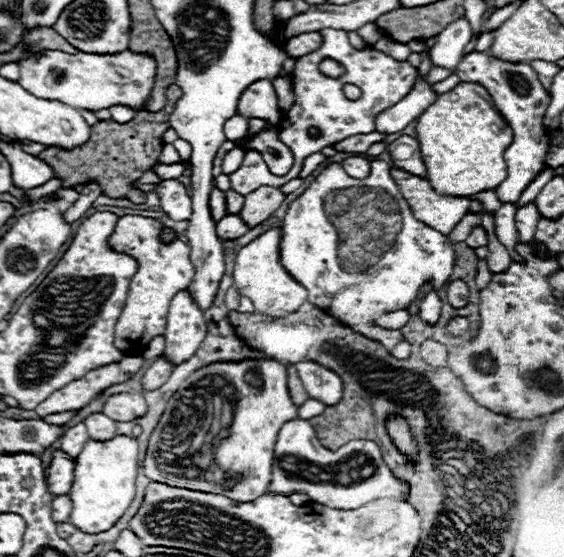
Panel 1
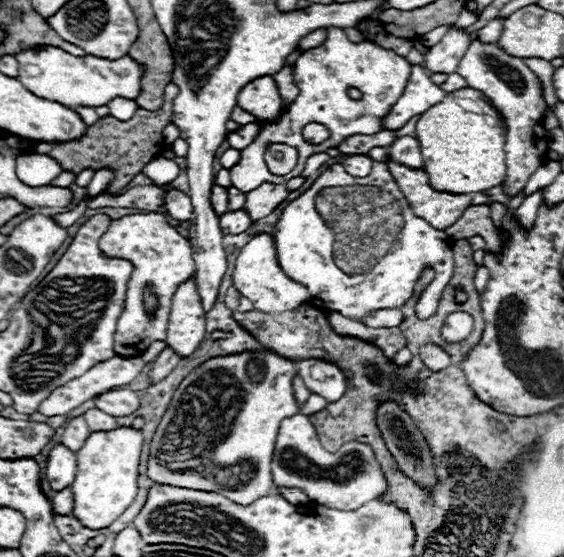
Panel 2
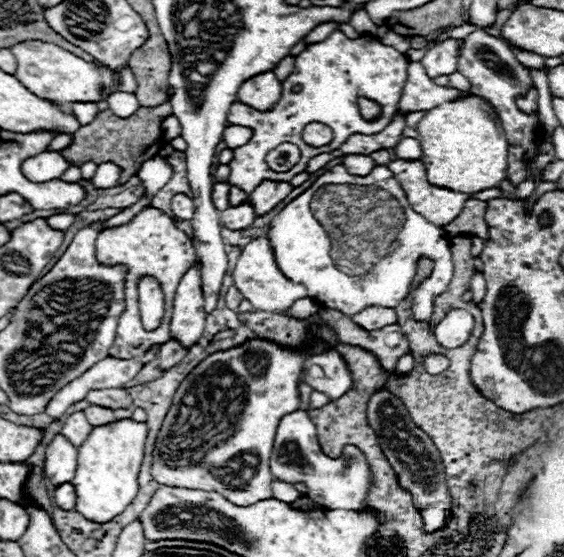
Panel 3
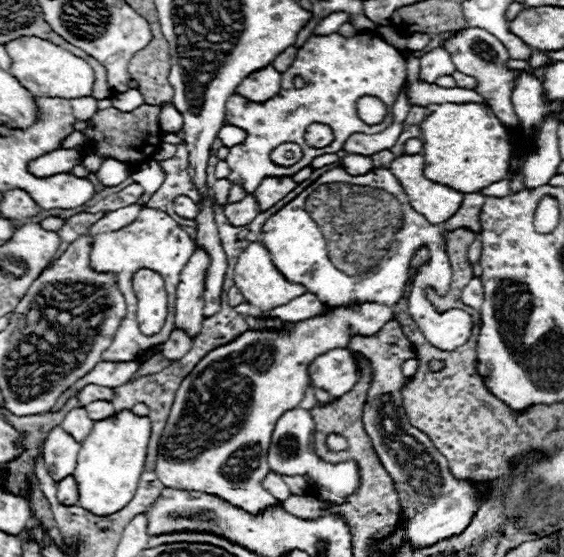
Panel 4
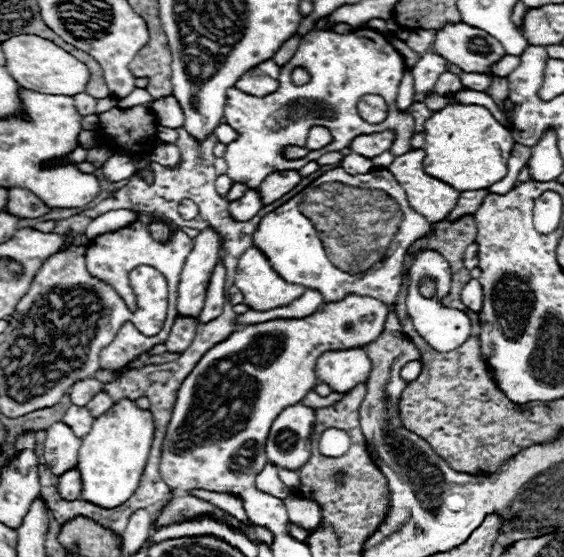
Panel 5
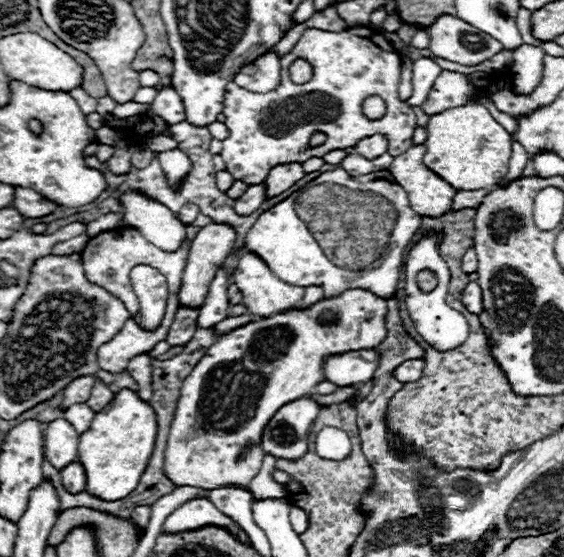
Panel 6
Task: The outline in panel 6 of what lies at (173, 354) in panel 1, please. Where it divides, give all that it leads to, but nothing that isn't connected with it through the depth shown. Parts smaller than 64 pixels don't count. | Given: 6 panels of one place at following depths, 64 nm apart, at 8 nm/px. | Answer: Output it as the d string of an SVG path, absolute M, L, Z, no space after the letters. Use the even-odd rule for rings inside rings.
M212 222L208 226L200 228L200 232L192 238L188 262L186 262L186 268L184 268L184 274L182 274L180 304L192 304L192 306L200 308L216 272L222 268L224 260L228 258L230 250L234 248L234 242L236 242L236 230L230 224L214 224Z

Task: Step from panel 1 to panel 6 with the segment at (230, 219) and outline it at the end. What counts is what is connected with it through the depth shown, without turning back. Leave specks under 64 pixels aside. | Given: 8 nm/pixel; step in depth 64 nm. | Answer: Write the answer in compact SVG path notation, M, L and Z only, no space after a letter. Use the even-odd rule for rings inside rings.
M264 182L262 184L252 184L252 186L248 186L248 190L240 198L236 198L234 208L240 214L252 214L254 210L258 210L258 206L264 200L266 200L266 184Z

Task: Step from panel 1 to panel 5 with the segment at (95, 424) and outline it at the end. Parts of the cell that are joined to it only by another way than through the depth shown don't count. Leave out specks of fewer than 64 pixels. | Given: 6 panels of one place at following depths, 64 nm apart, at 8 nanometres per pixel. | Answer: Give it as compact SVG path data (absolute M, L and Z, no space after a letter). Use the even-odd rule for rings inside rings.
M98 392L98 394L86 404L86 408L92 412L92 416L102 416L102 412L106 412L112 404L114 404L114 400L108 396L108 392Z

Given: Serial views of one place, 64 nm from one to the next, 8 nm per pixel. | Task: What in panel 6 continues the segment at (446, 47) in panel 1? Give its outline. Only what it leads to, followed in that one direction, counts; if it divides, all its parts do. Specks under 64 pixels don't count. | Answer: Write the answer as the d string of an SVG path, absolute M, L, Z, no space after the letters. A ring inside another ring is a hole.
M420 58L420 60L414 62L412 96L408 98L408 104L410 106L420 106L426 100L426 96L428 96L432 84L434 84L436 76L440 74L440 70L442 68L436 62L432 62L430 58Z

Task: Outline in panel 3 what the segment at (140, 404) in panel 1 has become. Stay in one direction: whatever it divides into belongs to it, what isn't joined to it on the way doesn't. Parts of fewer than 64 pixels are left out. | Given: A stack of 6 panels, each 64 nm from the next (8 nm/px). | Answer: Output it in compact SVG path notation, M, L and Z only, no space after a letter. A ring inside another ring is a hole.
M106 388L106 390L90 390L84 398L90 404L100 404L106 408L122 408L130 406L132 398L126 394L124 388Z

